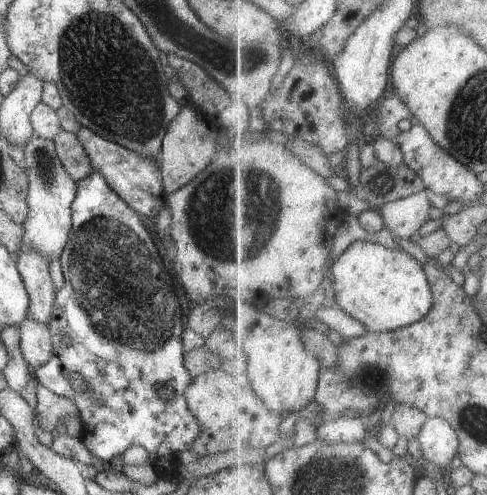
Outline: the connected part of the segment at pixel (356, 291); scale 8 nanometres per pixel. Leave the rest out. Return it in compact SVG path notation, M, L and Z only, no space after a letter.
M372 241L355 242L334 263L339 308L359 320L368 331L390 332L424 320L433 309L435 294L418 258Z

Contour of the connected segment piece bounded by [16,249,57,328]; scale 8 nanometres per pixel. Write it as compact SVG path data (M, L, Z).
M29 249L16 262L29 296L27 316L49 328L57 292L48 271L50 261L38 251Z

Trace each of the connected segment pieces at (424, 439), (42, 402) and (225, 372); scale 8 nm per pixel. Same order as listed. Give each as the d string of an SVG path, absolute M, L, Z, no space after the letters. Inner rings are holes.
M429 417L419 436L423 459L434 462L447 474L459 455L461 438L454 425L444 417Z
M40 384L37 386L36 396L36 422L42 430L52 431L68 414L78 414L72 399L54 394Z
M235 362L221 370L208 370L206 372L203 372L202 374L199 374L197 377L194 377L192 379L192 382L190 383L190 386L188 386L188 388L186 388L186 390L184 391L184 396L186 397L188 408L190 409L190 412L196 417L199 426L198 436L196 436L191 446L192 450L194 451L194 454L196 454L196 456L198 457L212 456L213 454L226 452L227 450L244 450L248 449L249 447L272 446L274 442L278 442L278 440L280 440L280 426L282 426L282 420L288 416L285 415L284 417L282 417L274 411L271 411L269 409L269 406L266 406L264 400L262 400L262 398L260 398L260 395L254 390L253 382L251 381L249 374L243 368L238 367Z

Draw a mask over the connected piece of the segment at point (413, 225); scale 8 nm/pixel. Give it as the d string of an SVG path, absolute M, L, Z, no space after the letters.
M432 189L406 197L381 207L381 212L387 222L387 234L398 239L409 240L412 234L428 222L432 210Z

